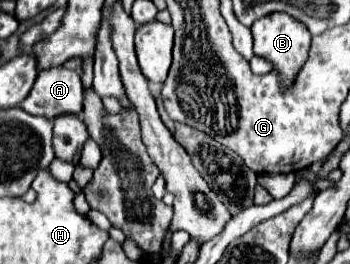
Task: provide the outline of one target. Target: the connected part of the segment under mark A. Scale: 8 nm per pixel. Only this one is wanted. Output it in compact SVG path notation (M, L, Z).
M54 66L38 72L34 88L24 98L22 108L34 116L44 116L50 120L66 112L80 114L82 94L80 76L64 66Z

